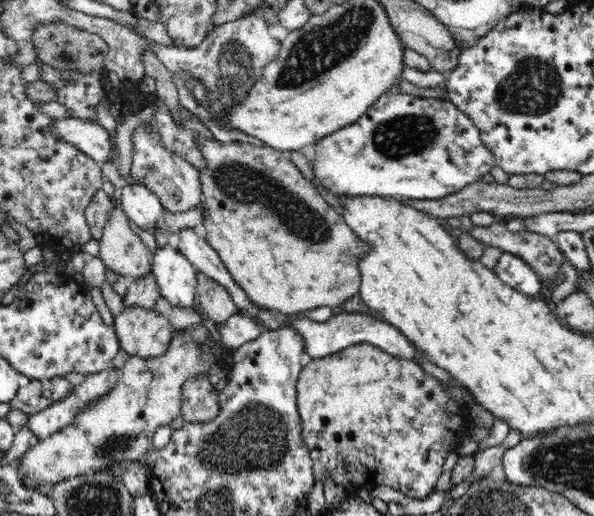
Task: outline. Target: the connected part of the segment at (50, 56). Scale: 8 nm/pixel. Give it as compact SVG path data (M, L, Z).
M65 22L37 26L30 40L34 44L37 58L55 70L72 70L79 74L87 74L102 68L103 61L108 55L107 43L99 35L74 28L69 24L65 25Z

